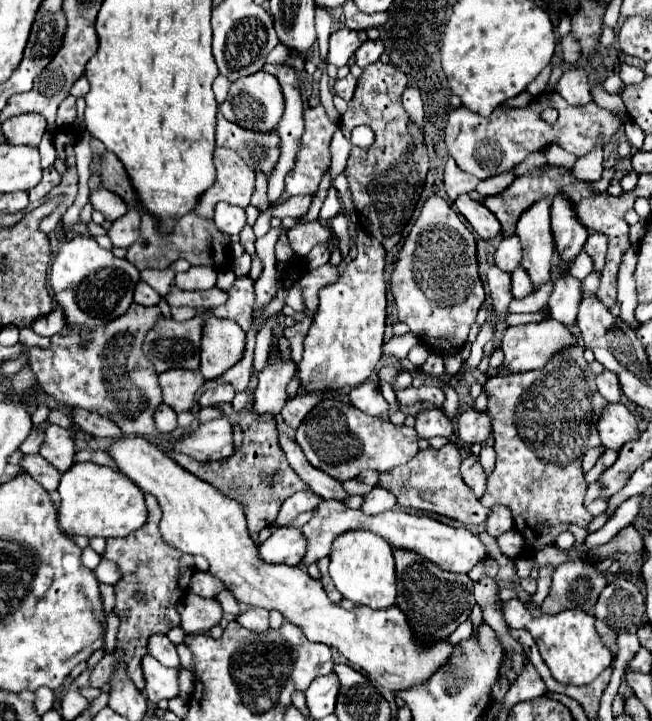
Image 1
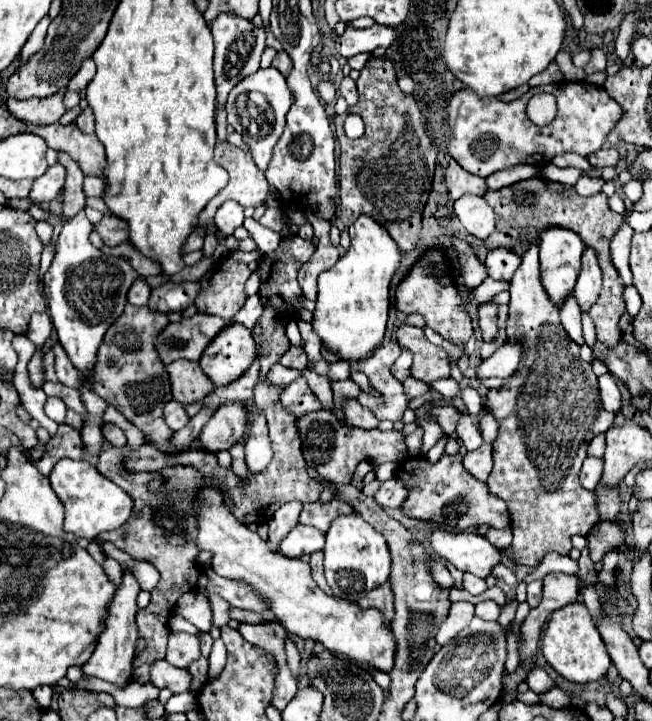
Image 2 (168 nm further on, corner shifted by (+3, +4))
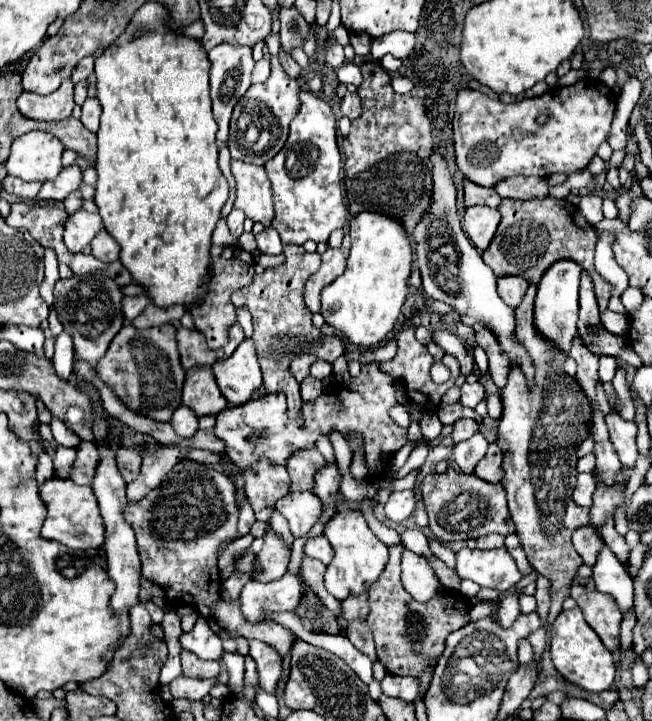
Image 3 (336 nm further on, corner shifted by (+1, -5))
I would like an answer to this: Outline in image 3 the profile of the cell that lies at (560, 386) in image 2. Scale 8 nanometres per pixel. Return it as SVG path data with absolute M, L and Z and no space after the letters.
M530 284L522 304L516 308L518 312L518 340L526 344L526 350L530 352L530 358L534 360L536 366L536 388L534 392L526 392L526 384L522 384L522 372L510 372L508 384L502 390L502 404L504 412L500 418L498 426L498 444L506 452L504 460L504 488L508 492L508 508L512 522L516 524L516 536L520 538L520 544L526 552L526 558L534 572L542 574L544 578L550 580L550 596L552 596L552 606L550 606L550 616L548 620L554 622L558 612L562 610L562 602L570 596L570 584L576 576L578 566L582 564L582 558L578 552L574 552L574 546L570 542L570 532L580 526L588 526L588 508L578 508L572 500L572 490L576 484L576 450L582 440L588 438L588 428L590 428L590 404L586 396L582 396L582 388L574 384L572 376L566 376L562 370L564 354L558 352L552 344L546 344L538 332L534 332L534 322L532 322L532 304L536 298L536 286Z

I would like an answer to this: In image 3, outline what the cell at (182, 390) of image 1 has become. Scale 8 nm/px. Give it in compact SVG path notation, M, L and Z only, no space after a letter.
M190 368L186 372L186 384L182 392L182 402L196 412L196 416L220 414L228 402L222 396L212 368Z

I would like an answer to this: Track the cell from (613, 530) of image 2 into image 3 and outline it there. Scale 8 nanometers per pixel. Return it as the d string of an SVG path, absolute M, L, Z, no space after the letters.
M590 526L578 528L572 534L572 544L576 548L576 552L582 556L586 566L592 566L596 556L598 556L598 548L602 548L602 540L598 540L598 536L594 536Z

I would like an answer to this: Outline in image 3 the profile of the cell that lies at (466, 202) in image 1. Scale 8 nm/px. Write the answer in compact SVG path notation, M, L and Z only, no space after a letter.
M472 206L466 208L464 214L464 230L474 242L478 250L486 250L490 240L494 238L494 232L500 222L500 212L488 206Z

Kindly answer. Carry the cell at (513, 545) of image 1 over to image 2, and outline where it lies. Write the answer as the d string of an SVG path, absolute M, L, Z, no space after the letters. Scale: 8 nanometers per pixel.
M504 527L504 529L490 529L486 533L486 539L498 547L498 549L506 549L510 543L512 543L512 529L510 527Z

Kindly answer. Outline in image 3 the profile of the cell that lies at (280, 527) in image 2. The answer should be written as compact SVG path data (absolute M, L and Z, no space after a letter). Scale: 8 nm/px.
M270 530L264 536L264 548L260 550L260 554L254 562L258 566L254 568L252 578L258 582L274 582L286 572L288 560L290 560L290 550L284 546L284 542L278 538L278 534Z

